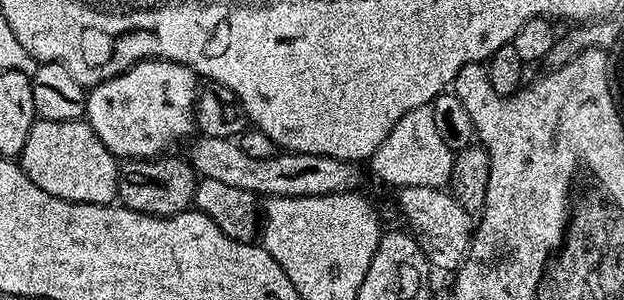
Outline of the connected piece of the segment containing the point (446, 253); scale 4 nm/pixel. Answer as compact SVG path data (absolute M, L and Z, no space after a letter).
M403 186L396 191L396 194L397 206L405 217L404 225L419 244L430 267L434 271L456 272L465 262L471 235L475 229L471 215L459 205L448 189L440 186Z

